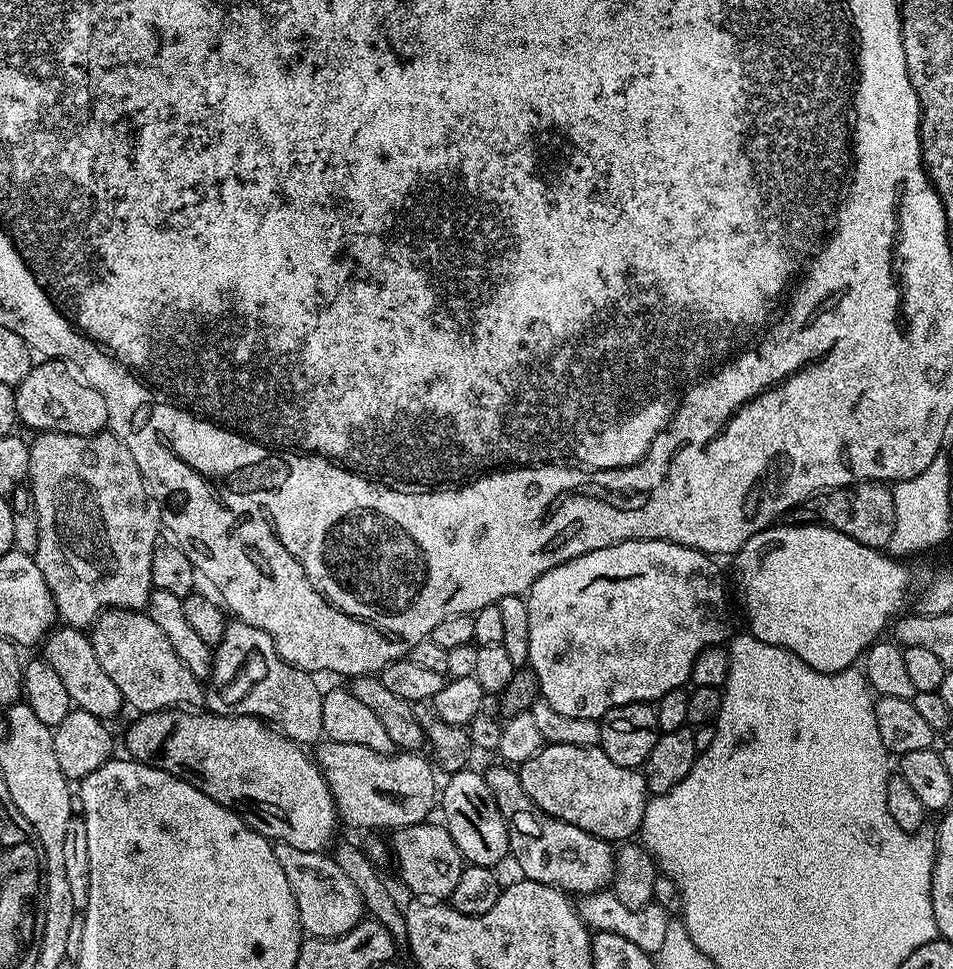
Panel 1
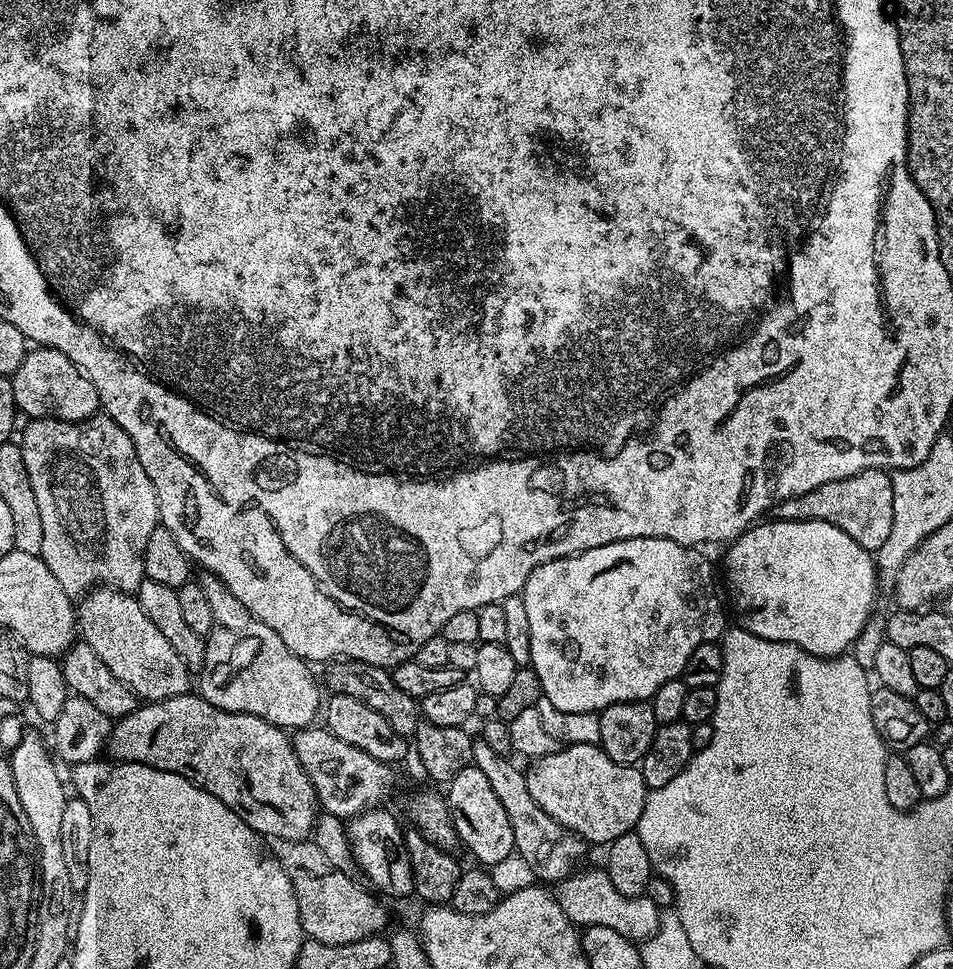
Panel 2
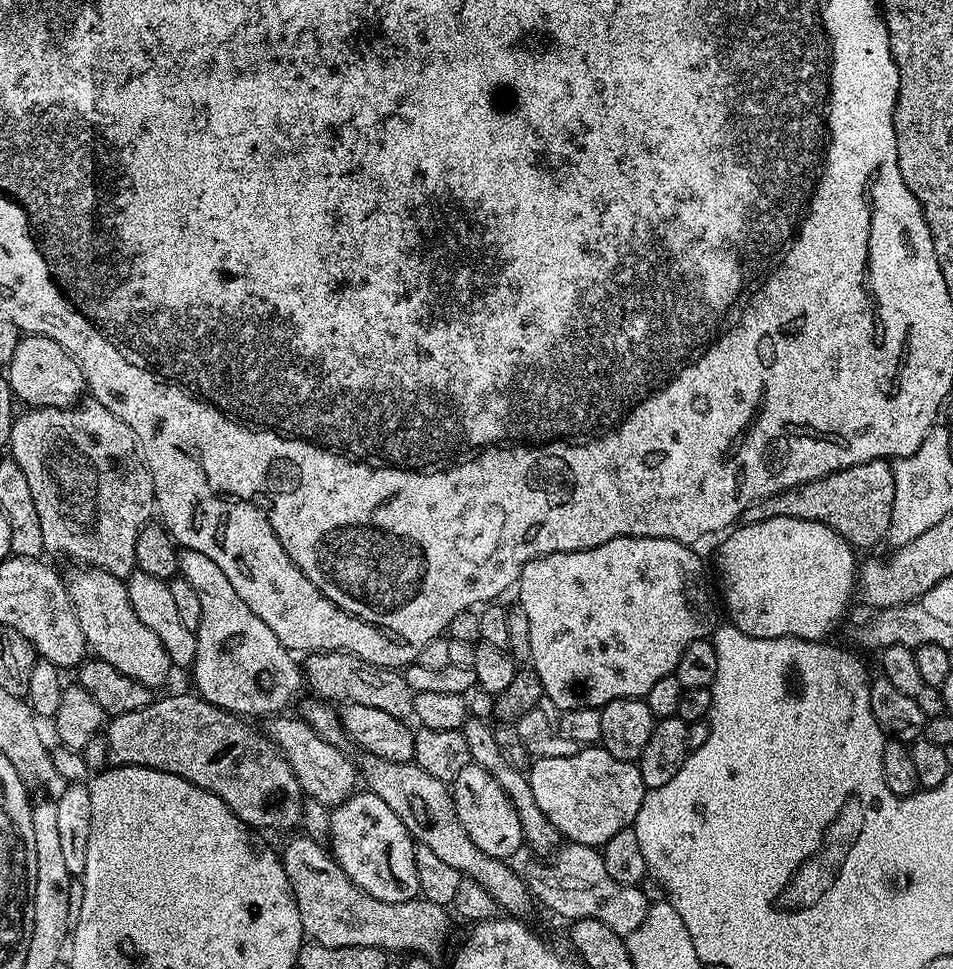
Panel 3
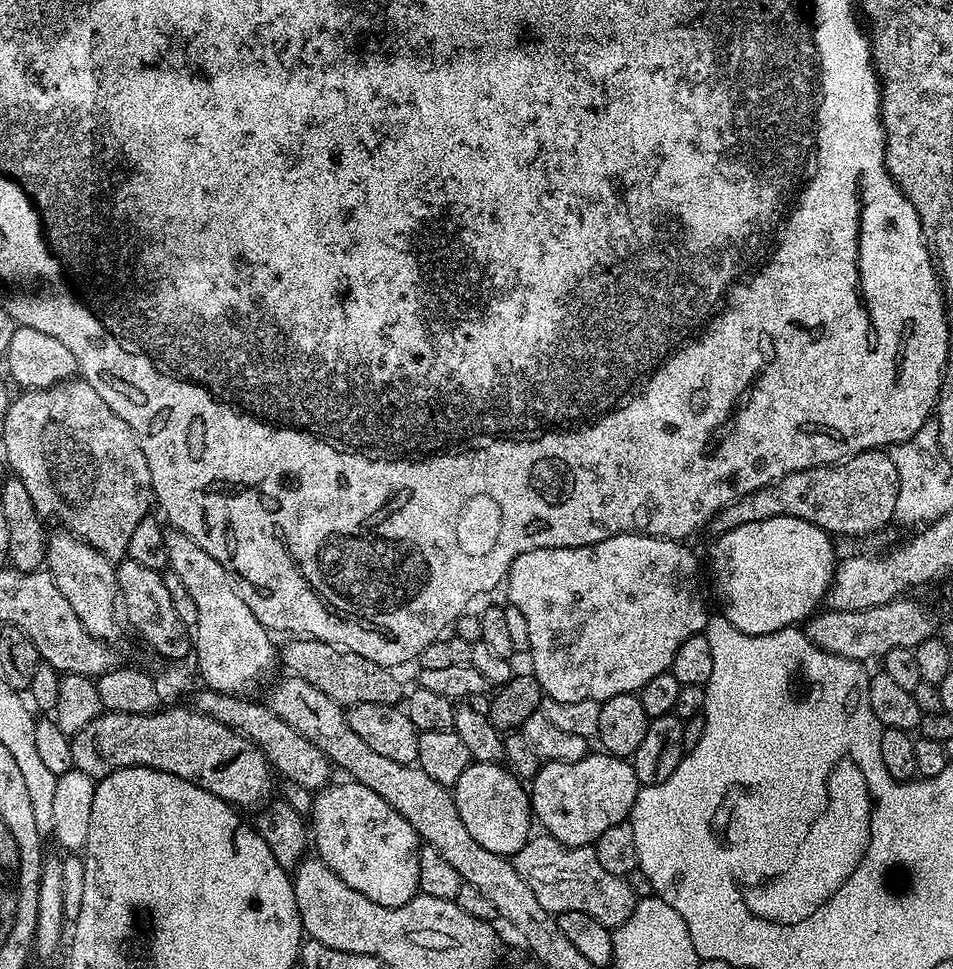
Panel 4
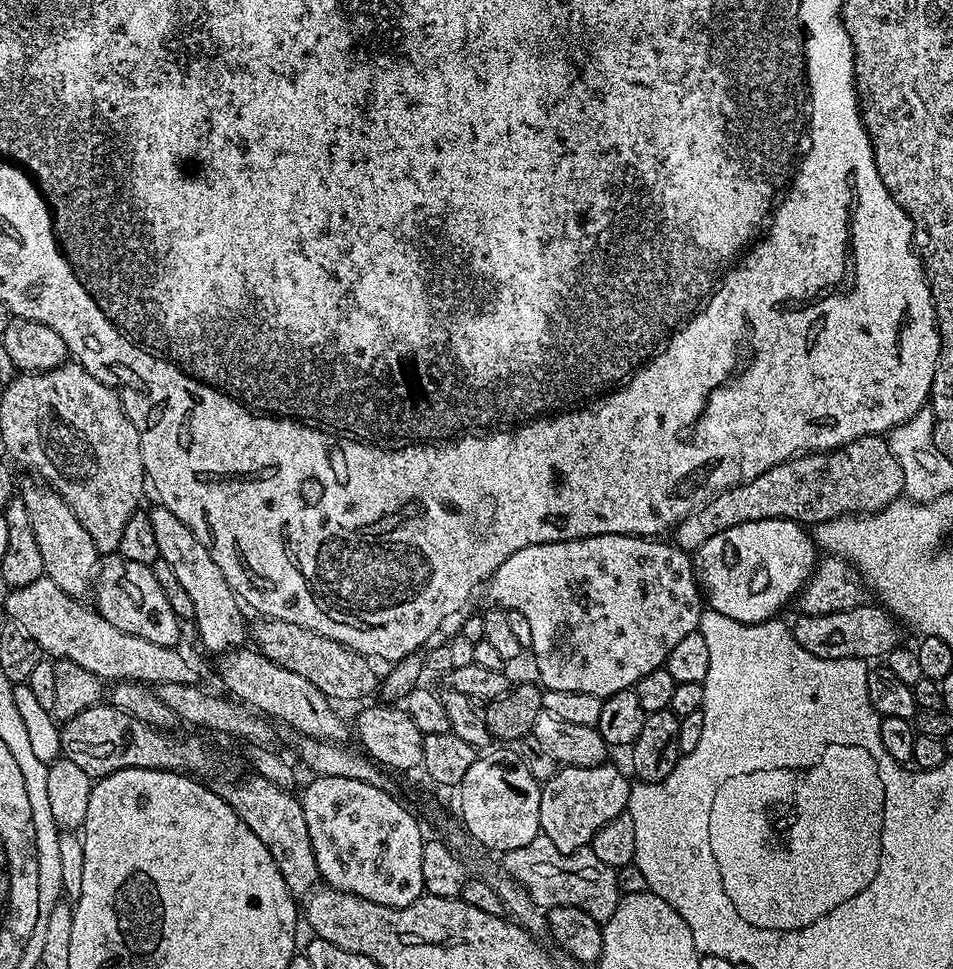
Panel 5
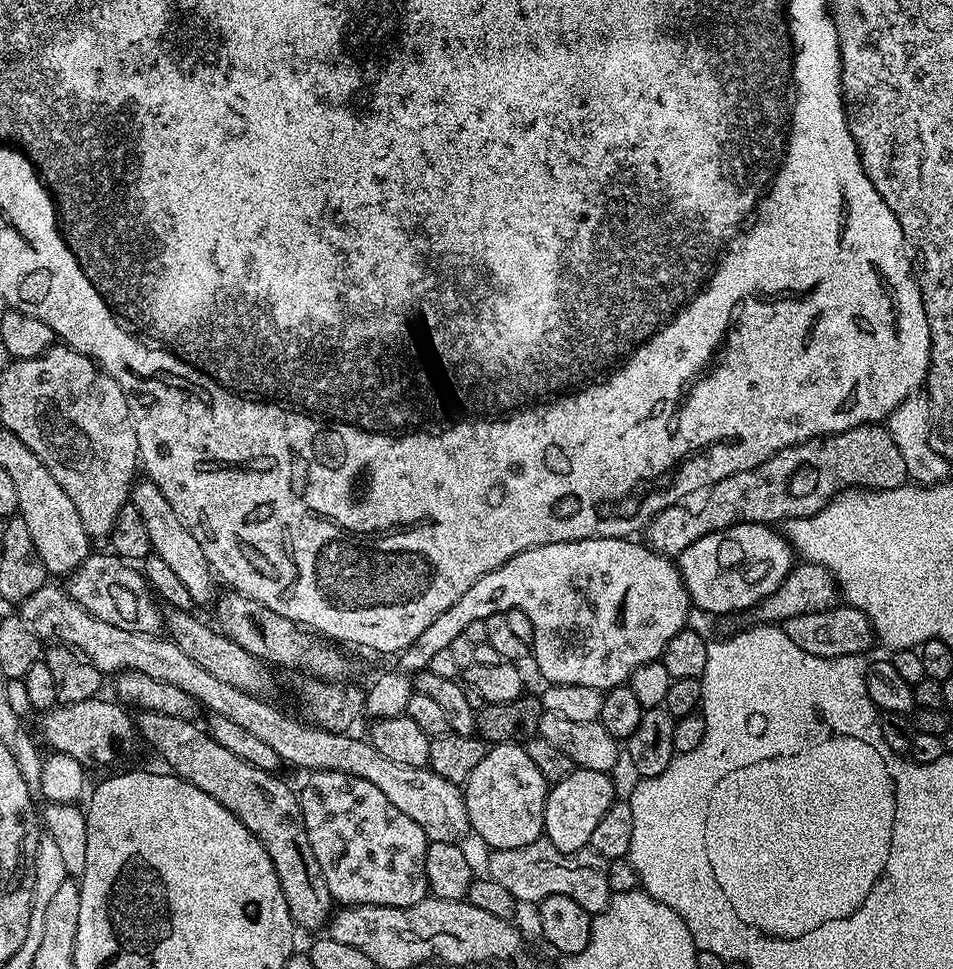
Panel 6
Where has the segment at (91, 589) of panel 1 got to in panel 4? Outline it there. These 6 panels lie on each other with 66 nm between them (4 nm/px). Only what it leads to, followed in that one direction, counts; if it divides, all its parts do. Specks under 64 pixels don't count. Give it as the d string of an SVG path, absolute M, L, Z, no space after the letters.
M73 378L49 388L29 388L11 401L2 421L4 456L11 475L26 486L34 506L45 521L57 520L61 529L74 533L98 550L107 560L119 562L128 554L130 537L138 522L153 507L150 466L142 454L136 432L82 378Z

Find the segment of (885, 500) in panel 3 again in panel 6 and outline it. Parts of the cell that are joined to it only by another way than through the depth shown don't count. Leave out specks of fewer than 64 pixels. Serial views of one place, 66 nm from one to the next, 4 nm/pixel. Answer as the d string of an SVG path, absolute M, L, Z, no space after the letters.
M883 423L854 426L845 432L835 432L832 436L813 438L790 446L786 450L774 453L766 462L754 466L745 472L722 478L717 484L711 484L703 492L686 494L678 503L666 506L643 529L642 536L653 552L662 556L678 558L686 546L694 546L698 538L726 530L735 524L779 525L781 522L797 520L803 516L813 516L826 507L839 492L850 488L871 488L873 490L890 490L909 483L905 459L895 445L894 438Z

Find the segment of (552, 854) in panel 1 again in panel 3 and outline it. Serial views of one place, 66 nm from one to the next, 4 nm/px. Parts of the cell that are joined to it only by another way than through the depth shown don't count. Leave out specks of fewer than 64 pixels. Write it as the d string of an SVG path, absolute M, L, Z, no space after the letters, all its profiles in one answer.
M472 714L469 715L462 731L466 738L466 746L470 746L472 763L479 766L482 770L486 770L486 774L490 774L490 778L494 778L494 782L498 782L498 786L502 786L506 798L510 798L510 802L516 811L518 822L522 826L524 844L527 847L532 847L536 852L555 853L562 840L560 831L548 821L546 814L542 814L542 810L538 810L538 802L534 802L534 790L530 790L530 782L527 775L521 769L510 766L510 762L506 762L506 757L502 755L502 750L494 739L493 725L491 723L487 724L484 720L479 720L476 714Z

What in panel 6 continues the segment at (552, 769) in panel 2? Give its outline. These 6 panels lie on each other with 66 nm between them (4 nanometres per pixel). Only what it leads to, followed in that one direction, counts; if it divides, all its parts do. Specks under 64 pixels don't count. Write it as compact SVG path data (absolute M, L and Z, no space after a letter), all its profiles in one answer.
M576 768L562 782L551 785L544 807L543 835L560 852L579 852L587 849L592 843L594 829L602 814L617 803L616 788L612 785L613 777L607 772Z

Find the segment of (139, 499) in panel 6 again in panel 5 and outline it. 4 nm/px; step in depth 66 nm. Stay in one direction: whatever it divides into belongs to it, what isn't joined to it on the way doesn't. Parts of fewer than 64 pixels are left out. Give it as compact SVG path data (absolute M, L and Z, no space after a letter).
M156 506L148 512L150 522L154 526L154 539L158 542L158 554L160 559L174 570L178 582L186 589L186 594L194 602L194 627L204 643L208 652L223 654L239 649L246 640L246 624L244 628L244 616L240 613L241 601L238 599L232 587L226 582L218 562L210 554L206 546L191 532L175 514L170 514L162 506Z

